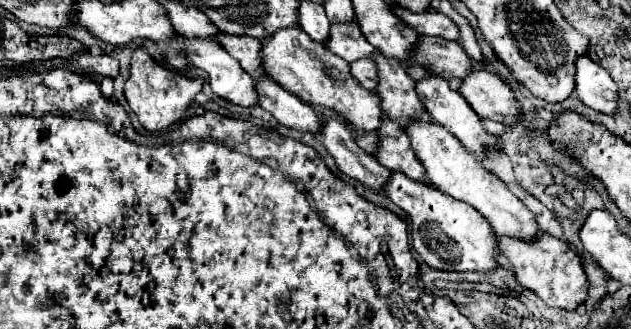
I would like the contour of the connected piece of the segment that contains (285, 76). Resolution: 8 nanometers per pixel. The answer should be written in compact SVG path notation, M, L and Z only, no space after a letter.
M284 28L276 36L268 36L262 40L262 56L266 72L288 92L298 96L302 102L310 106L324 106L334 110L352 130L376 132L382 120L380 96L370 92L358 84L358 80L350 74L350 64L332 54L302 32L302 28Z

